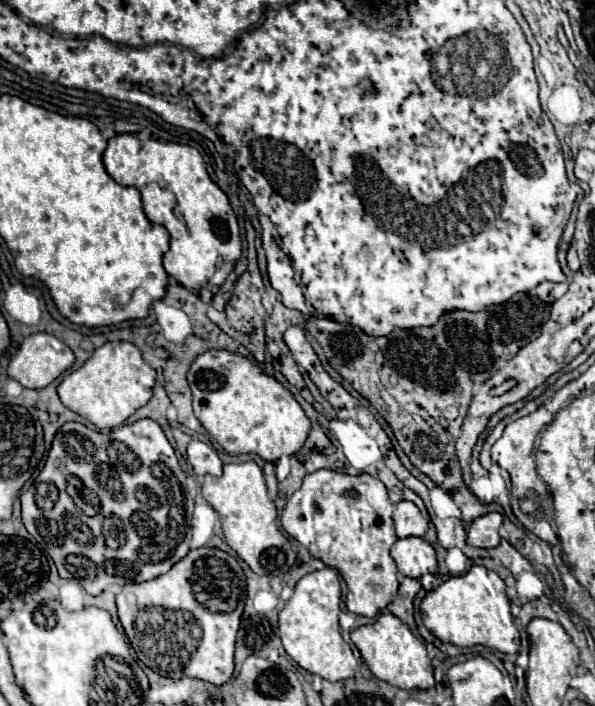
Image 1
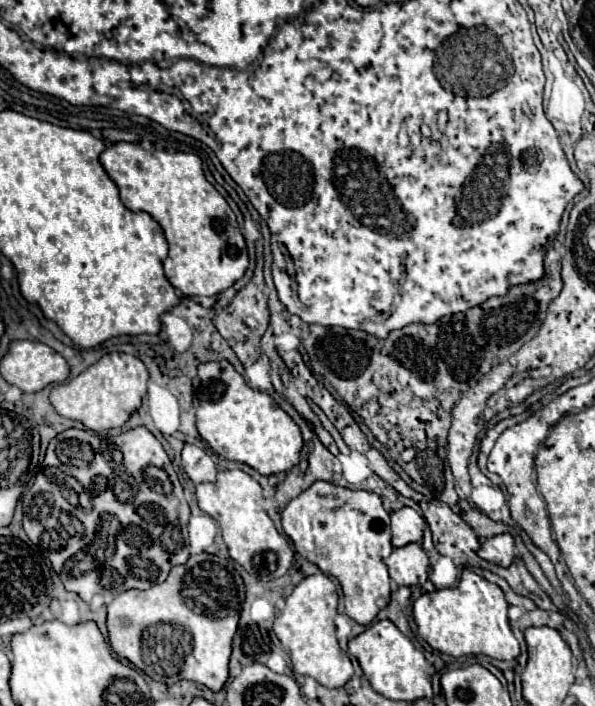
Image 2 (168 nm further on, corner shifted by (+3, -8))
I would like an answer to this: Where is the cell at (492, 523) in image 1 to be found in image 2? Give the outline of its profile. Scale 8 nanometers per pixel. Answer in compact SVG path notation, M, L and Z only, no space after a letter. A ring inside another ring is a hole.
M502 533L502 535L496 535L494 539L482 541L482 547L478 549L478 557L486 559L490 563L496 563L500 567L508 567L516 557L512 535Z

